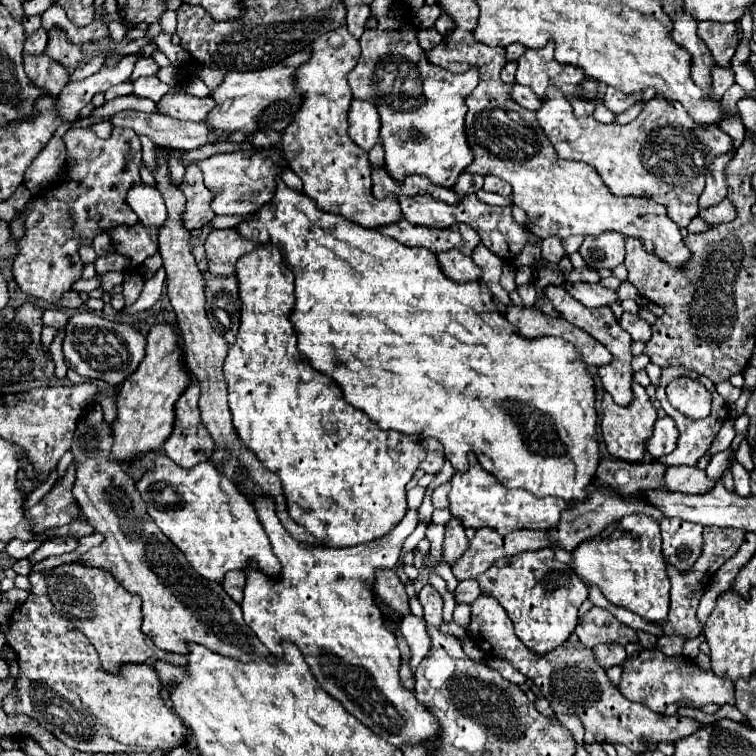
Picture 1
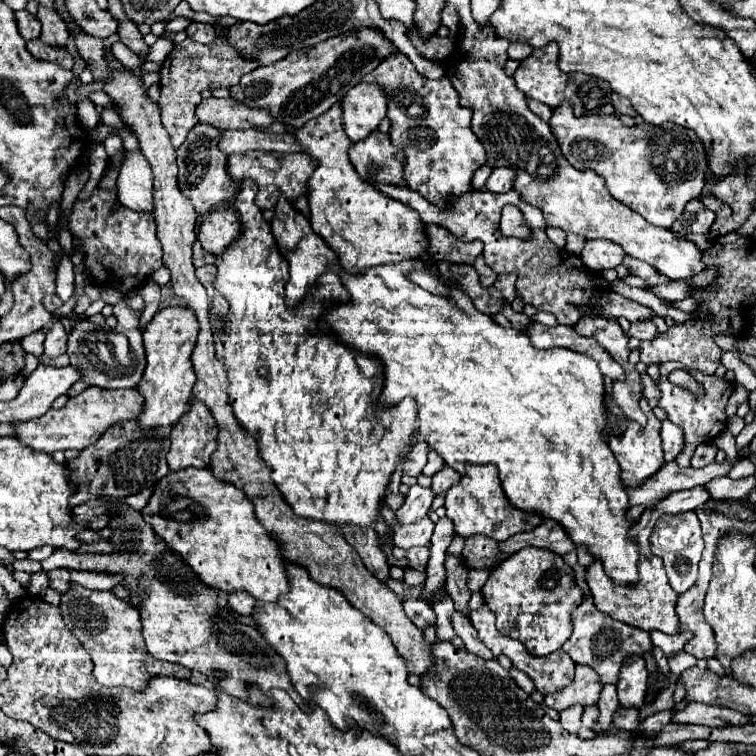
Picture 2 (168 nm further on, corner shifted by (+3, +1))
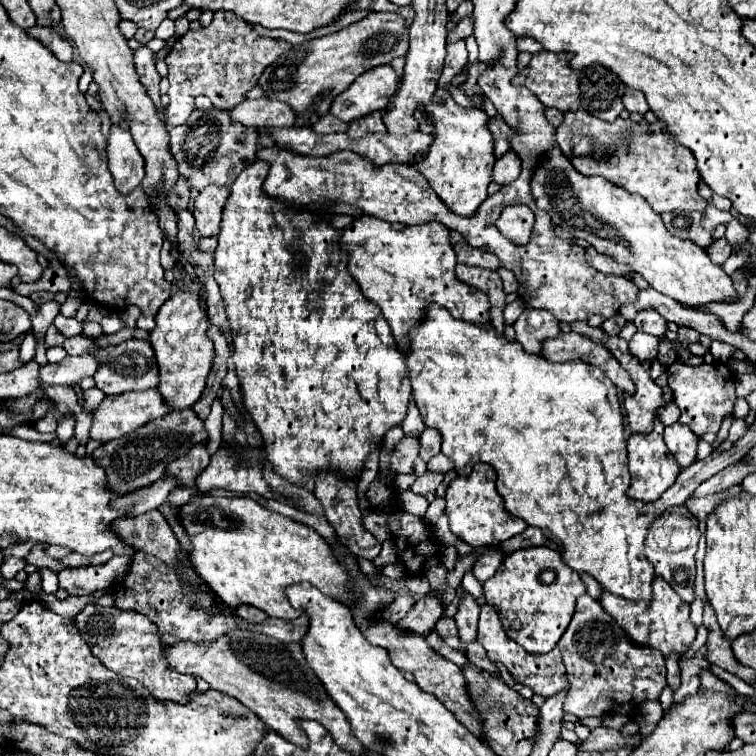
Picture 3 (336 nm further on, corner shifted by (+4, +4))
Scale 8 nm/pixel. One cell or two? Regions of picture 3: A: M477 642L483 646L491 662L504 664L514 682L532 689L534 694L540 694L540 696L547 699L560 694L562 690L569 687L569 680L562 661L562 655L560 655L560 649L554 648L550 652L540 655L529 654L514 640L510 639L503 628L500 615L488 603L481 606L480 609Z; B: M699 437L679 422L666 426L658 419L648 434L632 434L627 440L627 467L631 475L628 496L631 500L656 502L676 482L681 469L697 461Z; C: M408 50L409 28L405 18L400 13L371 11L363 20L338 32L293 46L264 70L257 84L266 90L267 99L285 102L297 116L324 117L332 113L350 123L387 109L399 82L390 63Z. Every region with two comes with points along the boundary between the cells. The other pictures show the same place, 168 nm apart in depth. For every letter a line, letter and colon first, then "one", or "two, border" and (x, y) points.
A: one
B: two, border (665, 427), (662, 432), (662, 439), (681, 468)
C: two, border (389, 63), (375, 65), (362, 73), (334, 99), (330, 105), (329, 112)

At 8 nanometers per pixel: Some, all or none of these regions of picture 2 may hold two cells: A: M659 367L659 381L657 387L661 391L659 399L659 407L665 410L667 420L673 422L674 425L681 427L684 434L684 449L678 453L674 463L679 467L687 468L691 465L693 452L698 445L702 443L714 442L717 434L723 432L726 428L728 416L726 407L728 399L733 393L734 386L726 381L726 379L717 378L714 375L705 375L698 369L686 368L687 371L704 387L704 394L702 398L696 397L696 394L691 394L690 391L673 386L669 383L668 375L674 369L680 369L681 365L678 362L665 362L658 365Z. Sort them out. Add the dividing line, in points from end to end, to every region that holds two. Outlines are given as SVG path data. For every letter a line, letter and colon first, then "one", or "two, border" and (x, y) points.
A: one

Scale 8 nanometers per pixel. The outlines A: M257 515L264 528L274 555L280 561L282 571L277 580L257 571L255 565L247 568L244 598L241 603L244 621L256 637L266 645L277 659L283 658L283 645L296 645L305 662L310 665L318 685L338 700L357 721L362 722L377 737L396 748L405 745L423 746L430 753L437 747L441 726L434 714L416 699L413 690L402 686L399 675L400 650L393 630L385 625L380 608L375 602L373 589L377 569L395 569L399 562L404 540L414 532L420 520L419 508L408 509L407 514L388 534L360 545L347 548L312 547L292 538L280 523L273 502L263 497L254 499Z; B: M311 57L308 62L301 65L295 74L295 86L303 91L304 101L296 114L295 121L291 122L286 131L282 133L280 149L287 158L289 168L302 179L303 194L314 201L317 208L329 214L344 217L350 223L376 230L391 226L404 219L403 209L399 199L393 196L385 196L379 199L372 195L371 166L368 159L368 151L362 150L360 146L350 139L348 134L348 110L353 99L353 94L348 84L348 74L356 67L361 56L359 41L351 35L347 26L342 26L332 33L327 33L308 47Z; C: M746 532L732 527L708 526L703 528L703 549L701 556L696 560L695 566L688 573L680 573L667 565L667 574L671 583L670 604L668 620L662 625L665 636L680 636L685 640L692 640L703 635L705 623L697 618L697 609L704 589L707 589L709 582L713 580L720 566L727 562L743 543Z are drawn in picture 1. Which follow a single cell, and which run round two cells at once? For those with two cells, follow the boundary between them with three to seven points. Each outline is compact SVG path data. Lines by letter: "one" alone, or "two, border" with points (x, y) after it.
A: one
B: one
C: one

